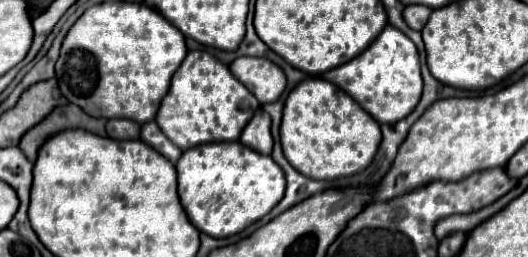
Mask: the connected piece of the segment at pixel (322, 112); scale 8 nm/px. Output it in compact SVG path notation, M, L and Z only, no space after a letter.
M318 77L304 79L286 99L280 143L294 169L310 179L334 181L364 171L372 163L380 141L382 133L378 121L370 119L354 99L338 91L330 81Z

